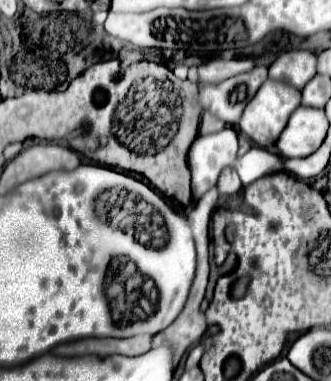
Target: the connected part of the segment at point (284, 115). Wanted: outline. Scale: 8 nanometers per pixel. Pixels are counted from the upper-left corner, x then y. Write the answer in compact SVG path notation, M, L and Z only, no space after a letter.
M264 81L264 85L258 89L258 93L254 95L254 99L246 105L238 129L258 147L272 147L276 143L276 137L280 137L284 125L288 123L288 117L292 115L292 111L300 105L300 91L292 89L288 83L284 81Z

